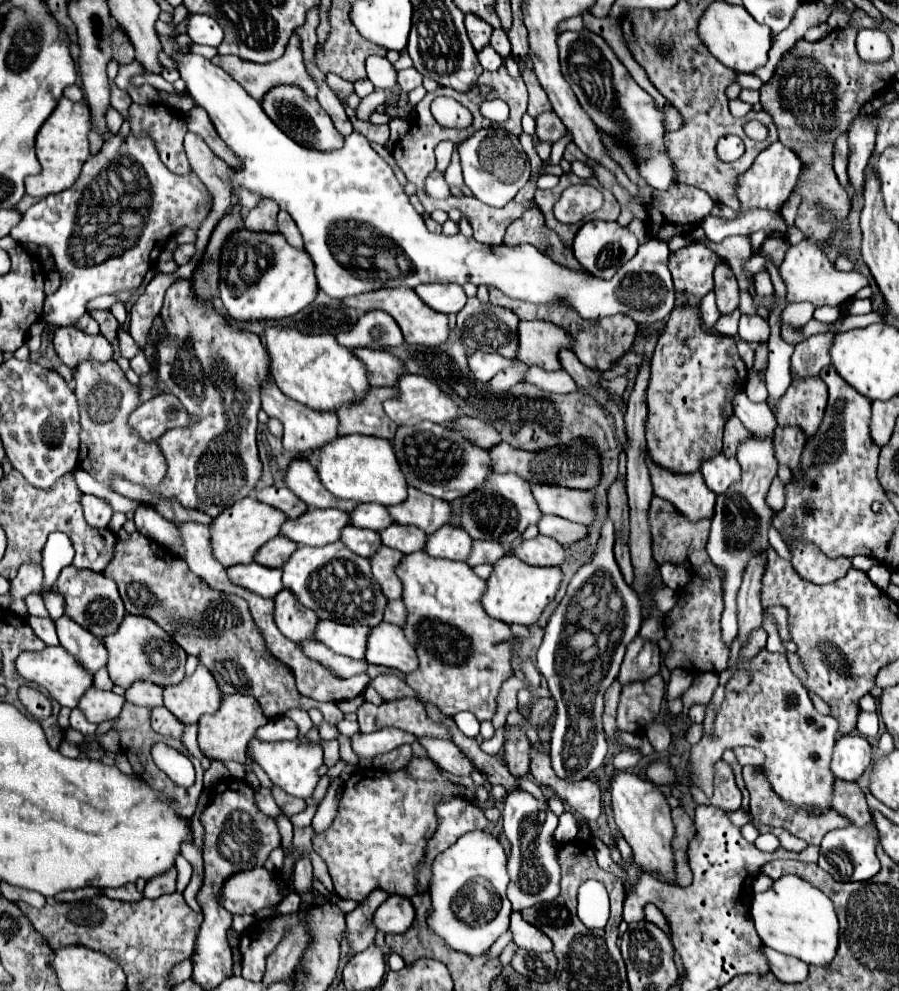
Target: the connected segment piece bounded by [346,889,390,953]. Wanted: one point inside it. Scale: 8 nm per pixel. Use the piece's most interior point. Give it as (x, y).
(359, 921)

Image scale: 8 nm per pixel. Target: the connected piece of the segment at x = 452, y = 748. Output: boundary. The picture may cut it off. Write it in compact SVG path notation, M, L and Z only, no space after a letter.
M422 737L418 739L420 745L428 751L428 757L444 771L452 775L470 775L474 769L470 759L450 741L450 739L434 739L434 737Z

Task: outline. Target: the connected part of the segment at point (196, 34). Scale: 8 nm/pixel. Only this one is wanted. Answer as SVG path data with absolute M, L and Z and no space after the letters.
M190 15L186 33L192 39L192 43L210 45L210 47L218 47L224 37L222 27L210 15Z

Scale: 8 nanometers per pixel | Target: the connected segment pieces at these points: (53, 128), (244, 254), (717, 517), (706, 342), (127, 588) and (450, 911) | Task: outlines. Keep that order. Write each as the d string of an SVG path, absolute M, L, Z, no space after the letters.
M66 97L58 101L58 107L52 111L52 115L44 121L36 135L36 155L42 165L40 175L26 177L26 193L30 197L44 199L46 195L54 195L58 191L64 191L78 179L80 169L84 161L90 155L88 149L88 131L90 131L90 109L86 103L74 103Z
M246 227L230 233L220 255L220 297L238 321L284 319L308 307L318 295L314 261L304 249L290 247L282 233L254 233Z
M748 437L740 447L736 455L740 467L742 467L742 479L738 485L728 487L724 495L718 495L716 499L716 511L712 517L712 527L706 543L706 551L710 561L722 571L722 589L724 589L724 615L722 615L722 639L726 645L734 641L738 635L738 617L736 617L736 595L738 587L742 585L742 575L746 569L746 563L766 553L768 545L768 529L774 519L774 511L766 503L766 495L770 489L772 479L776 477L776 459L772 451L772 439L758 441L754 437Z
M682 295L676 297L676 307L666 323L664 333L658 339L656 351L650 361L650 385L648 385L648 421L646 441L650 459L666 471L688 475L700 469L700 461L722 451L724 425L734 413L732 399L746 387L746 365L736 351L736 339L702 329L700 309L686 305Z
M136 531L126 541L116 543L116 555L106 567L104 575L116 581L126 611L132 615L150 617L188 655L196 655L202 665L208 667L208 671L214 675L224 695L254 695L268 719L294 708L305 711L311 708L323 710L324 720L334 725L344 719L337 703L322 704L300 695L296 691L291 669L274 665L276 661L266 649L264 639L258 633L244 599L210 589L202 579L190 573L180 557L172 555L164 545Z
M488 831L462 835L432 863L432 907L426 915L428 929L444 939L454 951L480 957L500 935L508 931L508 917L512 911L510 901L506 899L508 883L510 877L506 871L506 853L498 839Z

